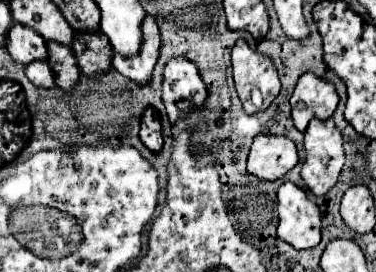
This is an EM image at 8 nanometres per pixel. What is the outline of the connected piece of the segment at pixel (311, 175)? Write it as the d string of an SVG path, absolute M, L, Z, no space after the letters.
M314 119L304 133L306 161L302 165L302 179L318 197L326 195L338 181L344 165L342 143L342 133L336 129L332 119Z

